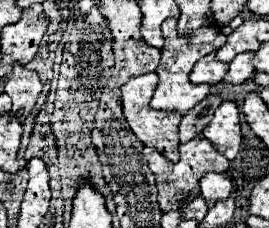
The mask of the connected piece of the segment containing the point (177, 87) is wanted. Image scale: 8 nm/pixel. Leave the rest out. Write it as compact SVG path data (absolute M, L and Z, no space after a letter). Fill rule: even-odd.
M168 18L164 24L162 24L162 34L164 34L164 50L162 50L162 60L156 68L156 74L160 76L160 82L154 90L154 96L152 96L152 102L150 106L154 110L164 110L164 112L180 112L182 116L192 110L196 104L200 104L208 94L210 94L210 86L208 84L192 84L190 82L190 72L194 68L194 64L210 54L212 50L218 50L224 42L226 42L226 36L220 32L220 28L200 28L200 30L194 30L192 34L178 34L176 32L176 20L174 18Z

